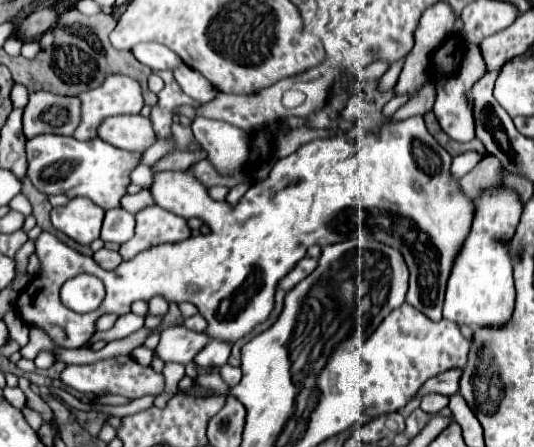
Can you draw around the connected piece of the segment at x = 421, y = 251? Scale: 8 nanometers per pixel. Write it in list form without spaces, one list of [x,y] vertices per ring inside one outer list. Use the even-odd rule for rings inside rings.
[[[411,116],[397,124],[385,124],[383,128],[373,129],[361,136],[359,128],[356,128],[356,138],[349,132],[343,132],[335,138],[307,142],[287,158],[279,158],[271,168],[271,174],[257,186],[251,186],[235,208],[231,208],[227,202],[213,200],[191,170],[155,172],[151,194],[155,204],[173,214],[183,218],[203,218],[211,228],[211,234],[191,236],[173,244],[159,244],[139,252],[127,262],[121,262],[115,270],[103,270],[93,258],[71,250],[53,234],[43,232],[35,242],[35,252],[41,260],[41,274],[33,278],[17,300],[17,310],[29,326],[41,326],[63,348],[79,348],[93,336],[95,320],[99,316],[107,312],[117,312],[119,316],[127,314],[135,300],[151,300],[153,296],[161,294],[169,302],[193,302],[199,308],[199,314],[207,320],[205,334],[209,338],[233,344],[269,318],[275,304],[275,286],[287,272],[291,272],[291,268],[295,268],[295,264],[305,256],[305,250],[313,244],[323,248],[349,240],[349,228],[353,228],[359,236],[369,234],[369,238],[375,242],[399,248],[411,272],[407,304],[421,310],[427,318],[439,322],[449,272],[459,248],[463,248],[463,240],[467,240],[471,220],[475,218],[473,200],[463,194],[459,180],[451,174],[451,154],[443,150],[427,132],[423,116]],[[81,272],[97,276],[107,290],[103,304],[95,312],[87,314],[69,312],[69,308],[65,308],[59,300],[61,284]]]

